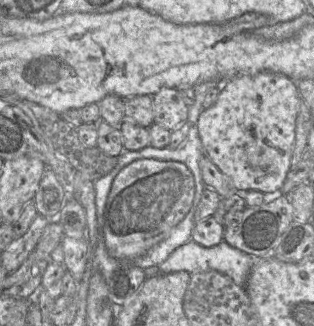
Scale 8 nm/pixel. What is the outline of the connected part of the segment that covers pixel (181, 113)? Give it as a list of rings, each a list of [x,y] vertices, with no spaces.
[[[165,87],[152,96],[154,123],[170,131],[187,122],[189,107],[180,91]]]

